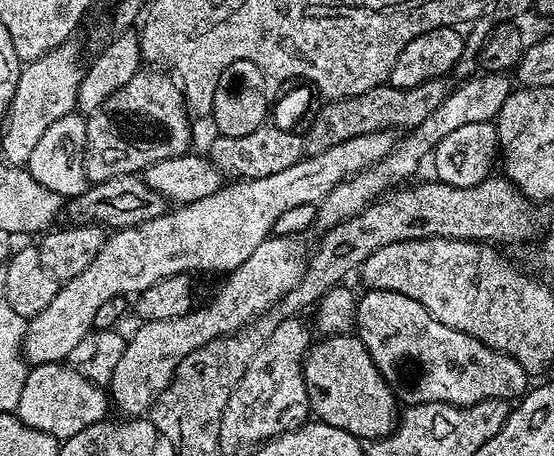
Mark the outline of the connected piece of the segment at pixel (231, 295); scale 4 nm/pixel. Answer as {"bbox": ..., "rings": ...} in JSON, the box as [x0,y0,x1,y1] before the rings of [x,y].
{"bbox":[110,234,306,417],"rings":[[[273,234],[264,239],[242,265],[238,265],[233,271],[227,272],[224,284],[220,287],[220,292],[209,301],[205,307],[197,306],[190,313],[182,317],[174,317],[170,321],[150,321],[141,322],[140,328],[131,336],[127,336],[124,344],[122,358],[118,361],[118,366],[114,369],[114,377],[110,384],[110,399],[121,416],[140,417],[151,408],[156,402],[157,395],[160,395],[168,388],[174,373],[178,369],[181,361],[190,357],[194,349],[206,345],[210,341],[220,338],[222,335],[232,335],[241,327],[247,327],[261,315],[268,314],[275,308],[276,304],[289,298],[294,289],[301,286],[301,280],[305,278],[304,269],[306,266],[306,250],[300,244],[299,238],[290,235]]]}

